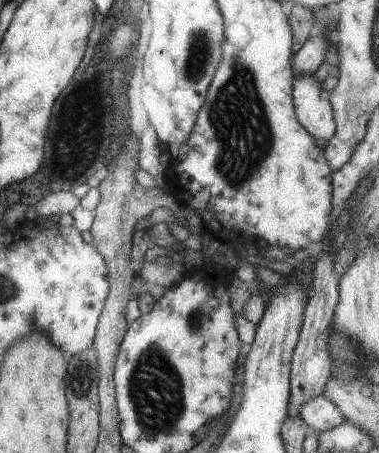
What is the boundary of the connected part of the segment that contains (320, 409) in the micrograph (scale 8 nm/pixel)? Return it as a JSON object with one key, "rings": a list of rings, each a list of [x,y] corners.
{"rings":[[[323,395],[306,401],[300,407],[300,417],[319,432],[340,427],[340,423],[346,421],[346,417],[340,413],[339,407],[336,407],[335,403]]]}

